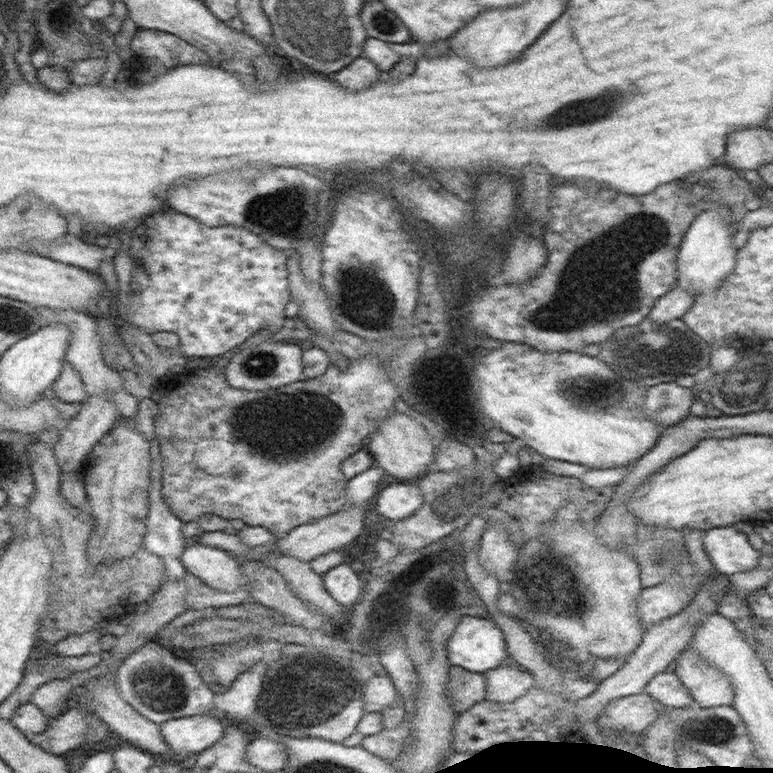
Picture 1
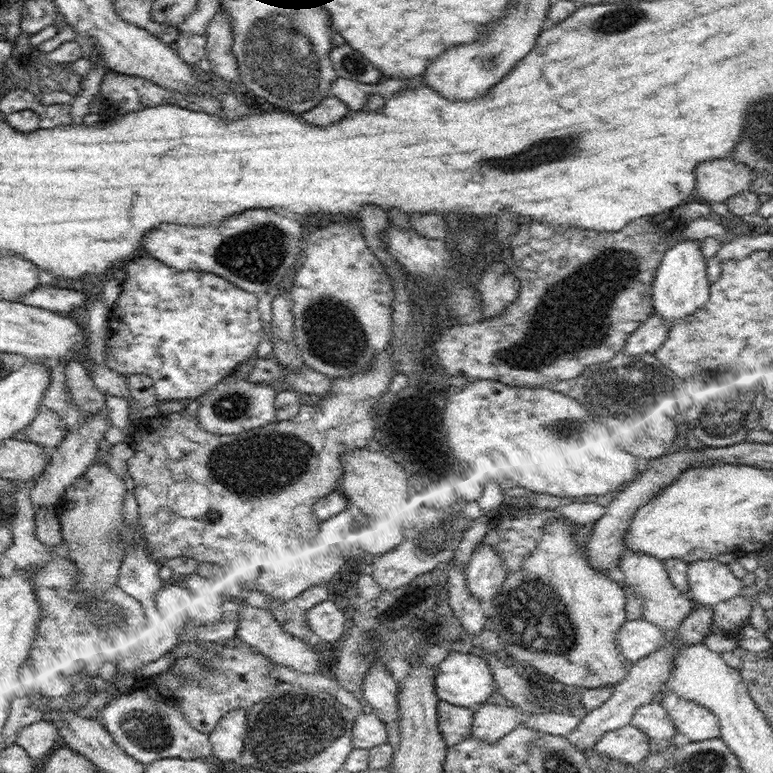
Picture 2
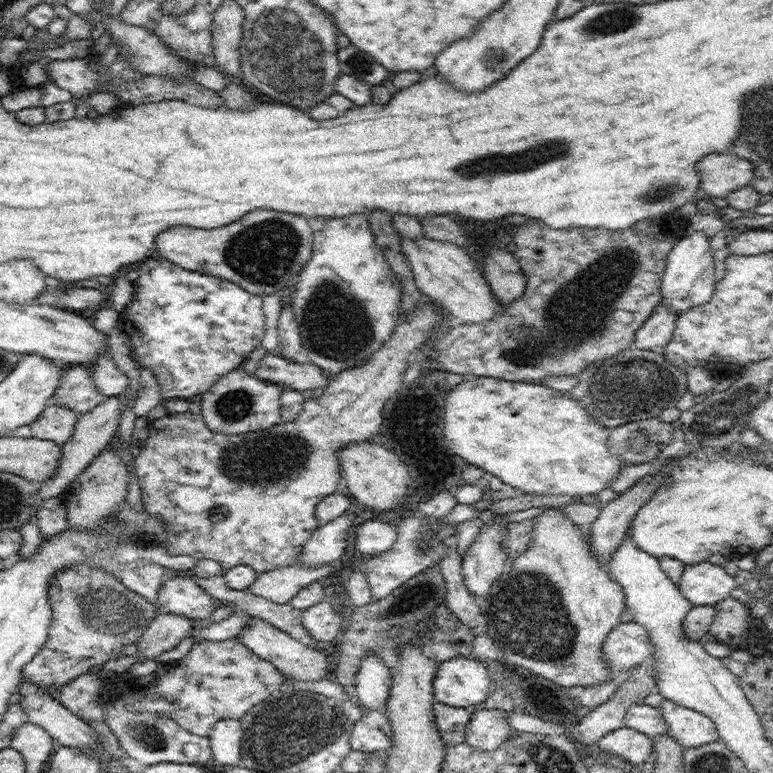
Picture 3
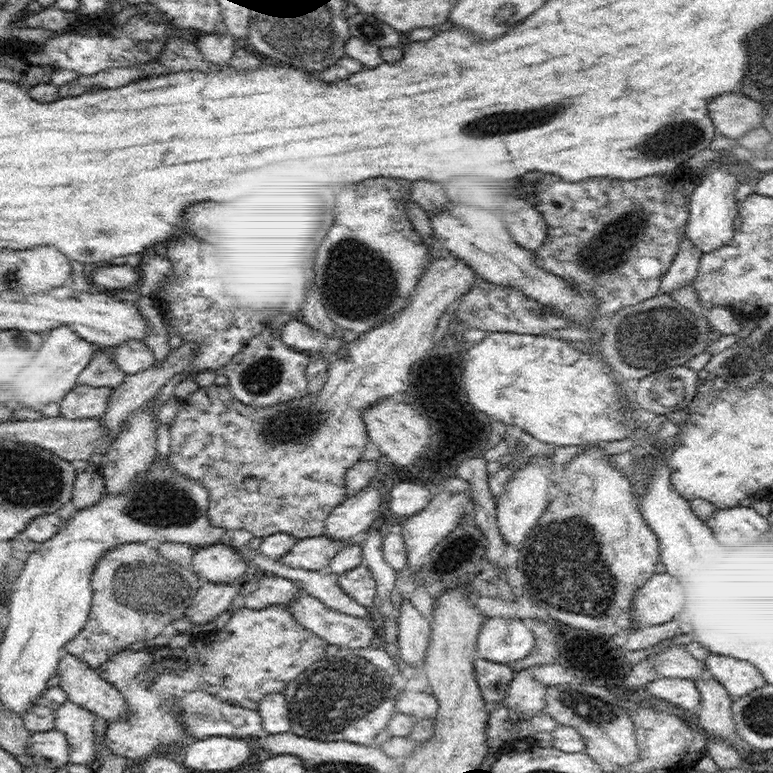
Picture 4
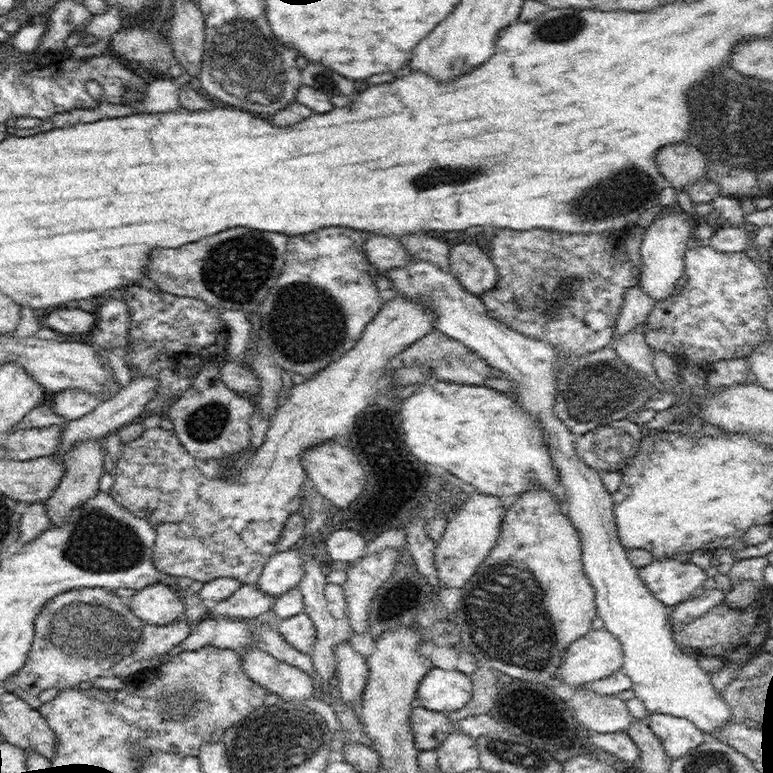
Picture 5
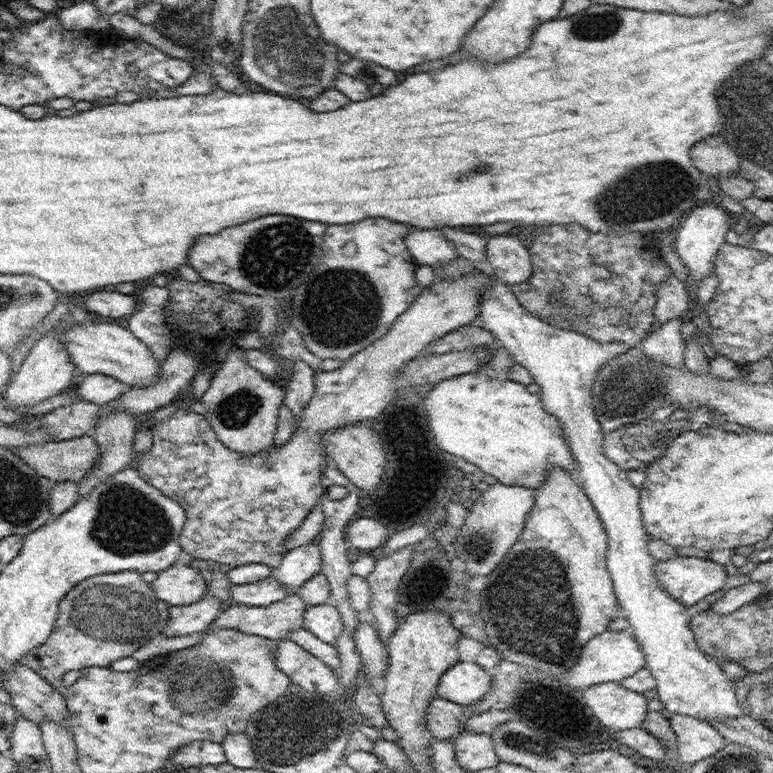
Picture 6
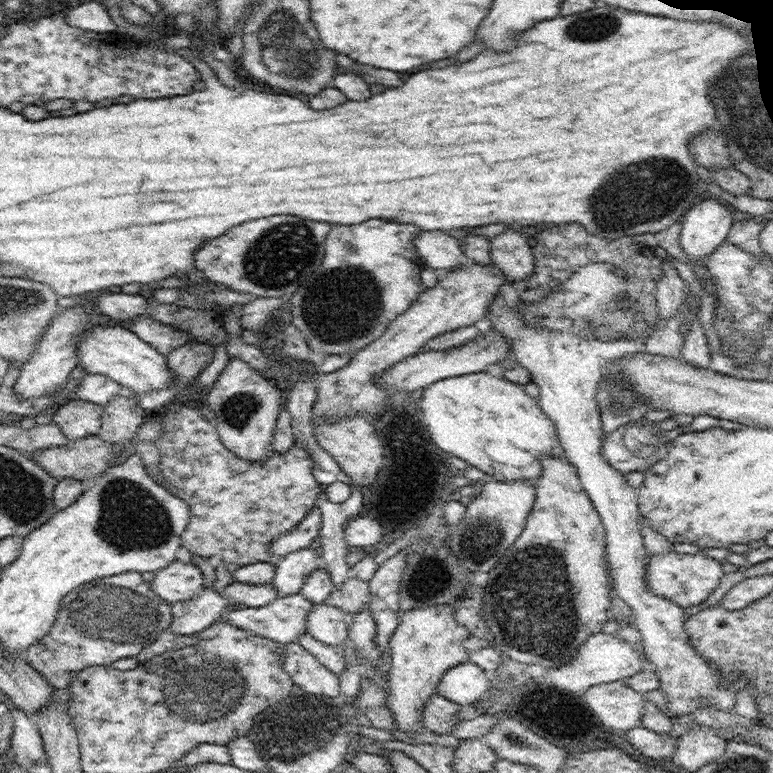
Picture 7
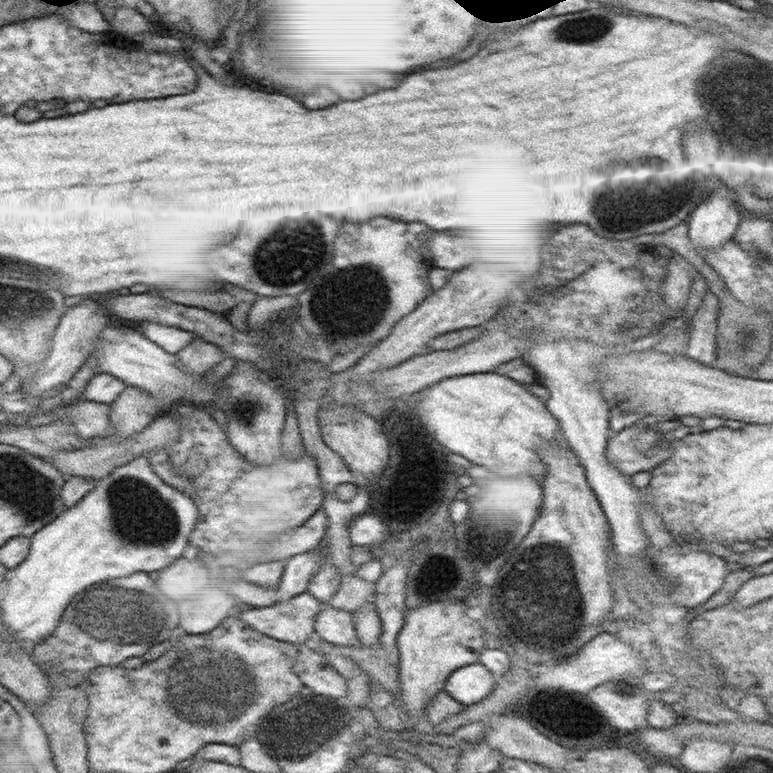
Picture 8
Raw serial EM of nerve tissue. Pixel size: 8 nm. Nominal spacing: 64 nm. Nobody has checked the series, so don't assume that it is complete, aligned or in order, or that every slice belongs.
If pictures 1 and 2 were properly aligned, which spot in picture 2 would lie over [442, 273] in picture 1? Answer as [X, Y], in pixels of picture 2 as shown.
[413, 312]

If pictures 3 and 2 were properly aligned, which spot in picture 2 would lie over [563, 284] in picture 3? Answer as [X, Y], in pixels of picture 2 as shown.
[559, 286]

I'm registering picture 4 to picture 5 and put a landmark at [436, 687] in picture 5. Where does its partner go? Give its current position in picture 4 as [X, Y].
[498, 636]

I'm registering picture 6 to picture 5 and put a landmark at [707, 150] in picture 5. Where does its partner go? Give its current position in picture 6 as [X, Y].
[744, 151]

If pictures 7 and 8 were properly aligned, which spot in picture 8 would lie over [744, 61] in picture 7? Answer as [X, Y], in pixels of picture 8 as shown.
[738, 61]

